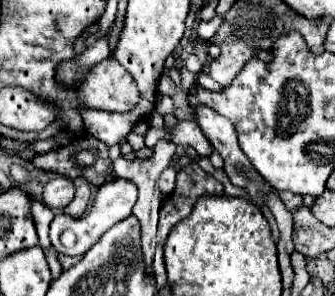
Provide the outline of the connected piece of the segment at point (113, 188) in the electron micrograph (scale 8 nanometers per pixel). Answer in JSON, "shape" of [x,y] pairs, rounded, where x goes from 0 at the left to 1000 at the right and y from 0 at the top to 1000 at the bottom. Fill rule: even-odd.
{"shape":[[[361,601],[361,608],[296,628],[278,662],[278,689],[254,730],[224,743],[188,720],[158,736],[158,750],[146,764],[146,804],[152,804],[158,838],[200,865],[248,865],[307,797],[307,784],[319,784],[337,757],[349,757],[355,743],[367,743],[391,723],[391,703],[403,696],[403,682],[409,682],[409,628],[391,608]]]}

